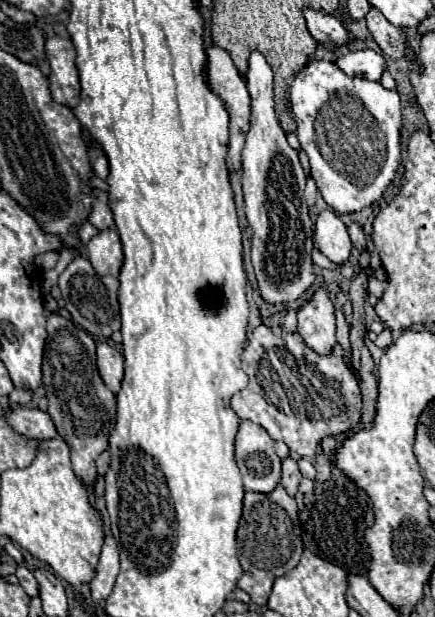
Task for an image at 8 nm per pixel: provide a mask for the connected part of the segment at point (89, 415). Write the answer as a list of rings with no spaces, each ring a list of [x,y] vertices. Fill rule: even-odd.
[[[49,314],[47,318],[47,344],[43,354],[43,386],[49,400],[49,416],[59,436],[71,446],[71,464],[75,476],[89,492],[91,504],[95,504],[97,456],[107,450],[109,430],[115,426],[115,396],[103,384],[95,364],[95,340],[71,320]]]

